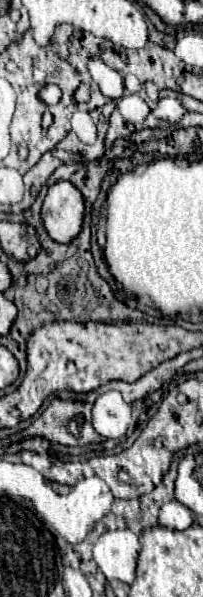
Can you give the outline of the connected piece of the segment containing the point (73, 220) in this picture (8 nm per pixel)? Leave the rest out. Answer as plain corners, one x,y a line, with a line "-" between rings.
71,182
49,186
41,208
41,220
49,238
59,244
69,244
81,230
83,210
83,196
71,186

